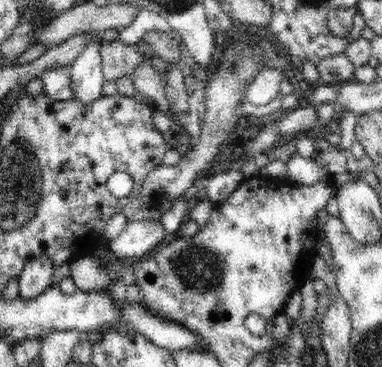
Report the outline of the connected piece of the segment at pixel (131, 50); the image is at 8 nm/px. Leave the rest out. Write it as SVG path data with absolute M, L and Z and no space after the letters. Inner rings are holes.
M119 40L111 44L103 44L101 47L101 59L104 81L116 82L126 75L132 77L135 68L141 62L152 62L160 77L165 78L167 66L169 66L169 64L153 56L150 52L141 52L137 45L127 45Z

